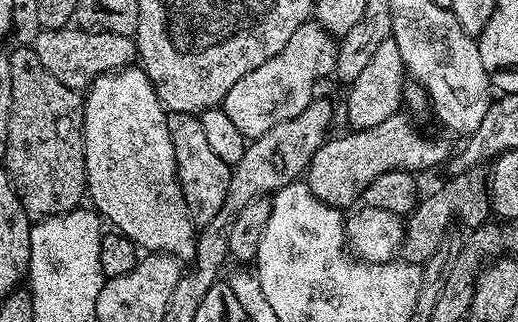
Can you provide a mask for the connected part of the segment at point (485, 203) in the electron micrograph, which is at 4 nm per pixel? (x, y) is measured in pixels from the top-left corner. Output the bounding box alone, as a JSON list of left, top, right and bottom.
[399,170,490,265]

